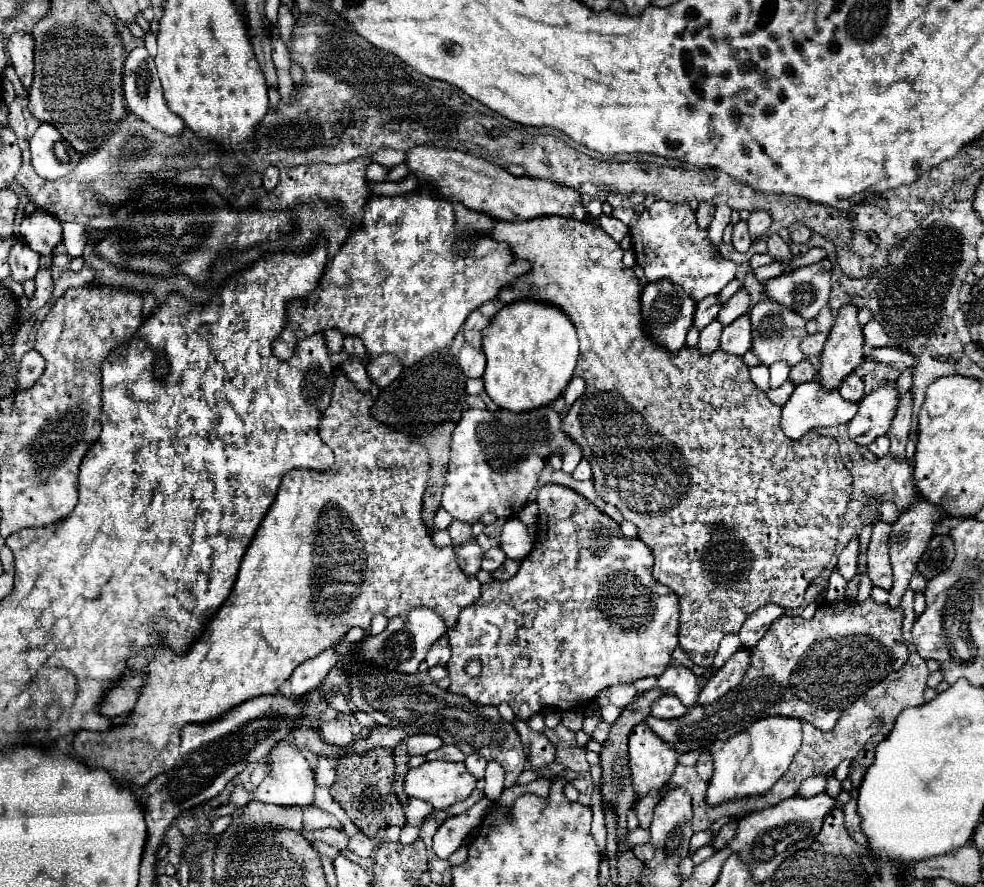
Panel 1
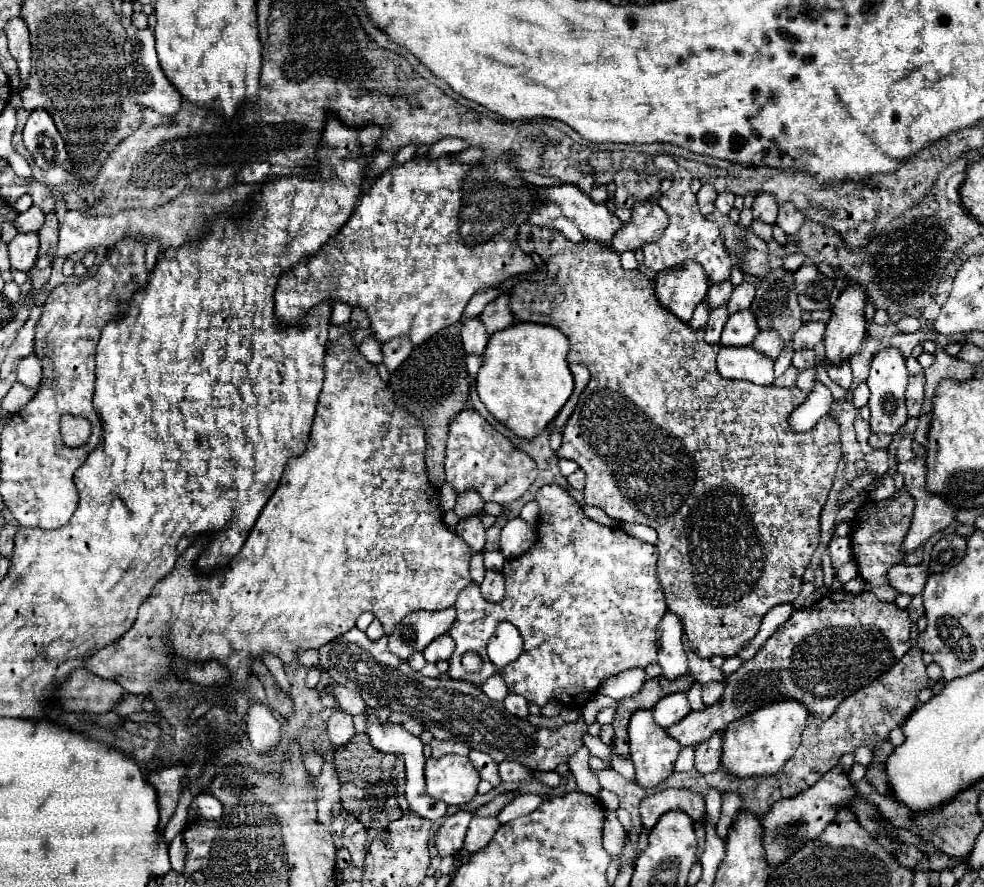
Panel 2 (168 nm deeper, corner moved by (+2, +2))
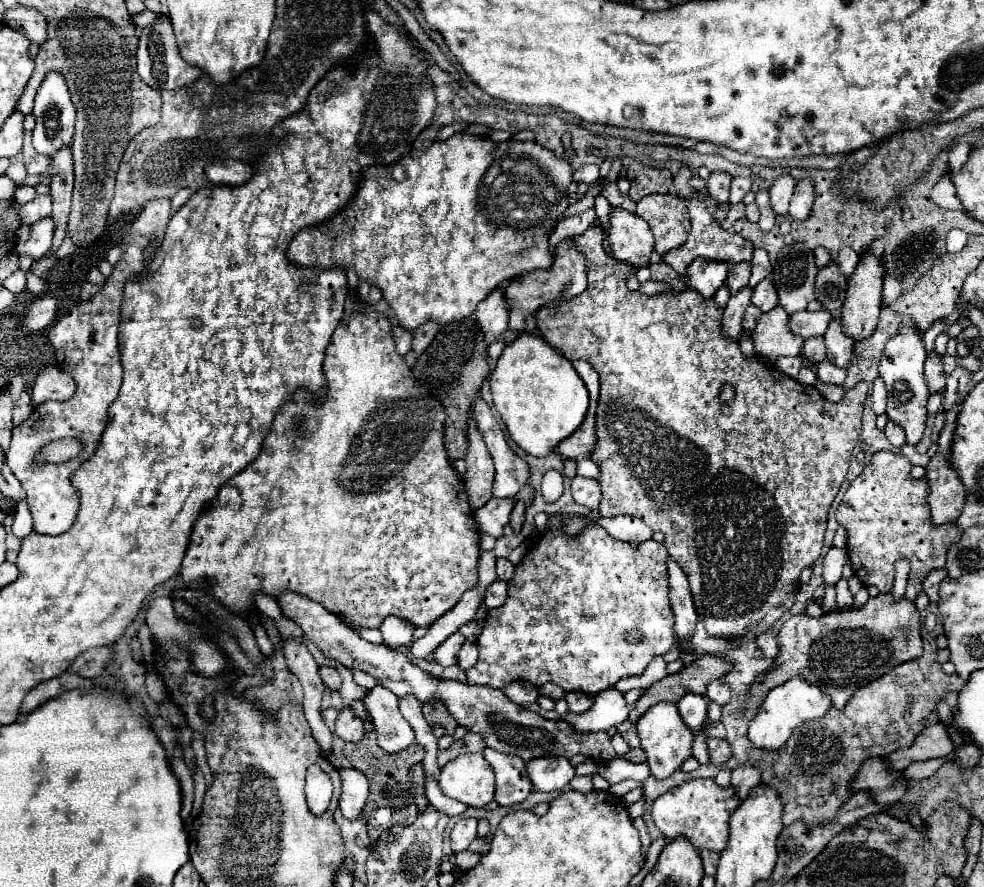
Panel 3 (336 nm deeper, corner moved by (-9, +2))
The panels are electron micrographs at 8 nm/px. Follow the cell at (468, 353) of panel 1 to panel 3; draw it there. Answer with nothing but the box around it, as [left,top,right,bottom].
[476,288,508,340]

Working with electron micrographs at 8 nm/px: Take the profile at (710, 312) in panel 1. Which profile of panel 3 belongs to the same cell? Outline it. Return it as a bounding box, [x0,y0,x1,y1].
[726,262,750,294]

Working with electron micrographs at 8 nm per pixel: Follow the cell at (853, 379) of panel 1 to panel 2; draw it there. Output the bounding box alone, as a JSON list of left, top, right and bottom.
[827,362,851,390]

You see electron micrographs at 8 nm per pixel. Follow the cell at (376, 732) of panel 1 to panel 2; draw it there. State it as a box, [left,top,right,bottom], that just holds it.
[389,714,425,736]

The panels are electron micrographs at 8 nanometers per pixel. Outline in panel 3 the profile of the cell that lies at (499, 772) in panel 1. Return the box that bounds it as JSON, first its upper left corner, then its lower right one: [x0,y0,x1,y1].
[528,756,576,792]

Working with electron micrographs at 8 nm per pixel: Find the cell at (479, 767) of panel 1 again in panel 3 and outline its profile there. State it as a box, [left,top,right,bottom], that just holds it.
[482,748,534,806]

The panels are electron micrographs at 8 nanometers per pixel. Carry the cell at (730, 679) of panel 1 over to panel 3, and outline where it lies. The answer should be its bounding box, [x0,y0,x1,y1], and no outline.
[706,678,730,706]

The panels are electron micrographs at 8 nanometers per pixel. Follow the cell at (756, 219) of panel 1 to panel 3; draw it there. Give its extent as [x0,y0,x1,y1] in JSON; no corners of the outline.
[770,174,796,214]

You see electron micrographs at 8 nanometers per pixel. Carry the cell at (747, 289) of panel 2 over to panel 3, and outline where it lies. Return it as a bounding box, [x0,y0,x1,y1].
[752,280,778,312]

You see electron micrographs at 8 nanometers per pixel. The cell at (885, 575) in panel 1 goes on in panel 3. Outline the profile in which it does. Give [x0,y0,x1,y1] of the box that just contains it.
[924,568,948,602]

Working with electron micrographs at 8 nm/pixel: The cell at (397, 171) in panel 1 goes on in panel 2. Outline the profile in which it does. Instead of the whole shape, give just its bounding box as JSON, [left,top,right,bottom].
[428,137,467,159]

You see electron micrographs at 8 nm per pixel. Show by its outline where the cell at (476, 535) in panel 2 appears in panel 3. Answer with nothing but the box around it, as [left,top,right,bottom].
[474,498,516,538]

